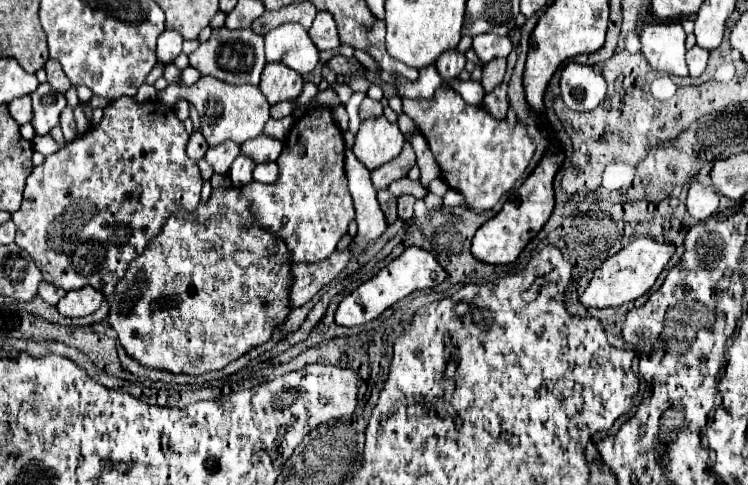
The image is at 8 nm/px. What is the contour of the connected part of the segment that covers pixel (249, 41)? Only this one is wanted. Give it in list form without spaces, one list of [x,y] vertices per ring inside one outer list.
[[[224,26],[224,28],[212,30],[210,40],[200,44],[198,50],[192,52],[188,58],[190,58],[190,66],[198,68],[202,72],[202,76],[214,76],[214,78],[218,78],[222,82],[228,82],[228,84],[258,86],[260,74],[266,66],[264,36],[252,32],[250,28],[230,30],[230,28]]]

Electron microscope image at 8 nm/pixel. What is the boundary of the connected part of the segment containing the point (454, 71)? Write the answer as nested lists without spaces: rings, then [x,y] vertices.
[[[446,52],[440,60],[436,60],[438,74],[444,82],[454,80],[464,70],[464,64],[466,64],[466,58],[462,52]]]

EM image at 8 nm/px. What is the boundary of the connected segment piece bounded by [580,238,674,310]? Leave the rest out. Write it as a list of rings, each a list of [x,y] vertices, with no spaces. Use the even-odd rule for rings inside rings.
[[[638,238],[630,242],[626,248],[622,248],[618,254],[610,256],[592,276],[588,288],[580,296],[580,302],[584,304],[586,310],[592,308],[612,308],[612,306],[622,306],[626,302],[634,302],[636,298],[644,296],[668,264],[672,256],[672,246],[658,244],[652,238]]]

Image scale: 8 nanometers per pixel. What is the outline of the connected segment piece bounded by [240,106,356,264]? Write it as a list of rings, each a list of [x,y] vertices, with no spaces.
[[[316,106],[292,124],[284,150],[276,160],[278,180],[272,184],[250,182],[240,190],[240,198],[250,204],[252,220],[286,244],[290,264],[326,260],[356,220],[346,184],[344,152],[344,136],[332,116],[332,108]]]

